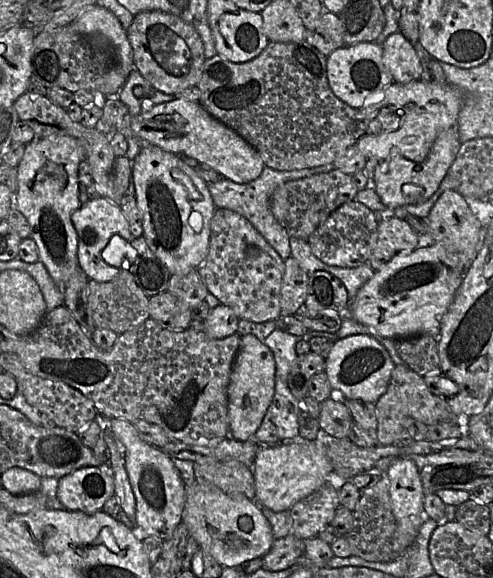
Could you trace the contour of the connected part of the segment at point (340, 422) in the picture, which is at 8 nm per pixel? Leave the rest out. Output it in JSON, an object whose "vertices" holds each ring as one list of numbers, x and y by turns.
{"vertices":[[335,392,332,397,321,403,318,421,323,434,338,439,347,438,354,423,341,394]]}

